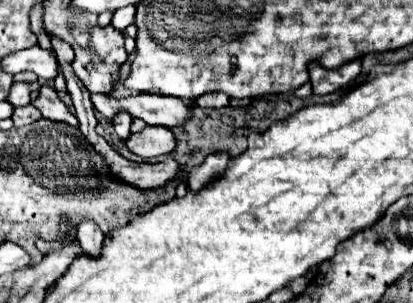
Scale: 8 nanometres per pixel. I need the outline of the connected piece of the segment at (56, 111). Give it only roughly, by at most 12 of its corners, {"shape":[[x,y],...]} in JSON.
{"shape":[[43,85],[33,105],[45,119],[77,125],[53,87]]}

